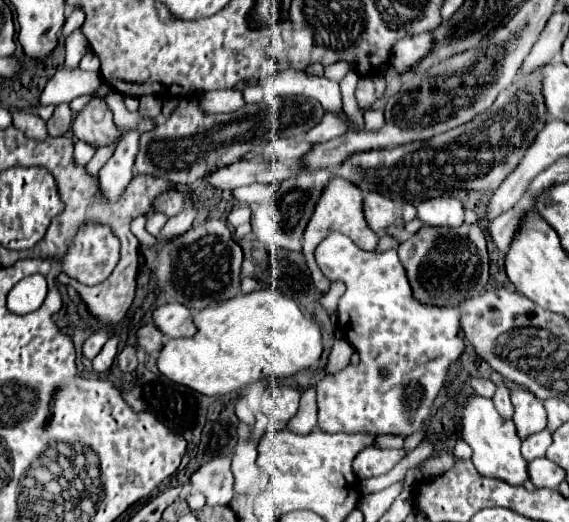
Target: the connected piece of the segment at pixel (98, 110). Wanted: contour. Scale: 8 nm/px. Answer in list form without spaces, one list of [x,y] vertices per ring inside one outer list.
[[[94,97],[84,105],[84,109],[72,121],[72,133],[80,141],[88,141],[96,147],[112,143],[118,137],[112,111],[102,97]]]

